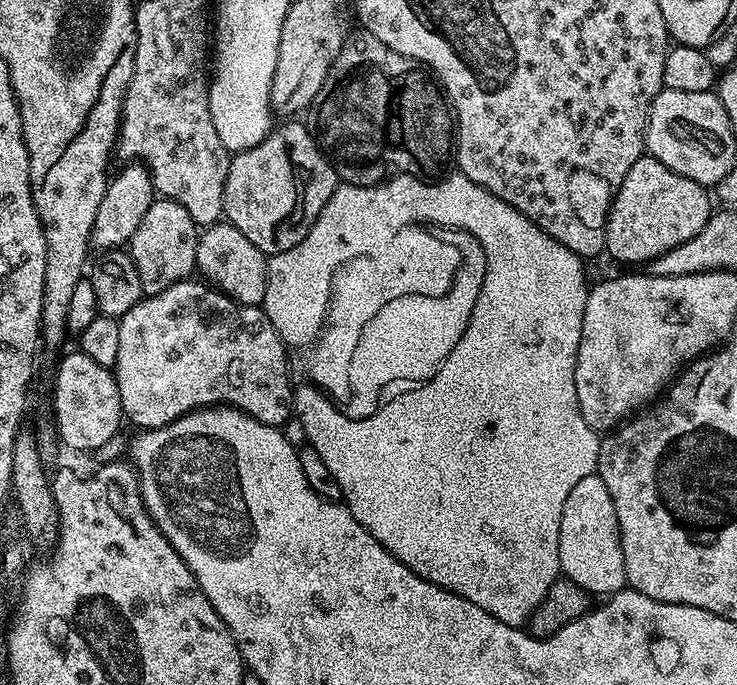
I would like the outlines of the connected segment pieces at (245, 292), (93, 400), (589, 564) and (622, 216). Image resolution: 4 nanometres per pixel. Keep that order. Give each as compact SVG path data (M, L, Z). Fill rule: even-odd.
M209 224L199 233L196 241L196 266L199 275L211 287L221 291L240 304L263 305L268 281L268 256L242 230L233 224Z
M73 350L60 360L56 368L56 424L54 431L59 443L76 452L92 452L104 448L116 436L124 420L122 402L118 394L118 382L113 369L98 366L94 358Z
M599 473L582 478L566 498L559 527L559 564L563 575L589 595L609 596L627 587L617 511Z
M642 155L626 174L622 186L612 199L612 209L608 211L608 226L604 229L604 243L607 255L621 260L624 264L647 265L648 261L658 258L658 254L666 254L666 250L674 250L674 246L682 246L686 238L694 238L702 226L706 226L710 215L708 196L705 185L694 182L690 178L682 178L682 174L674 174L662 162L653 156Z

